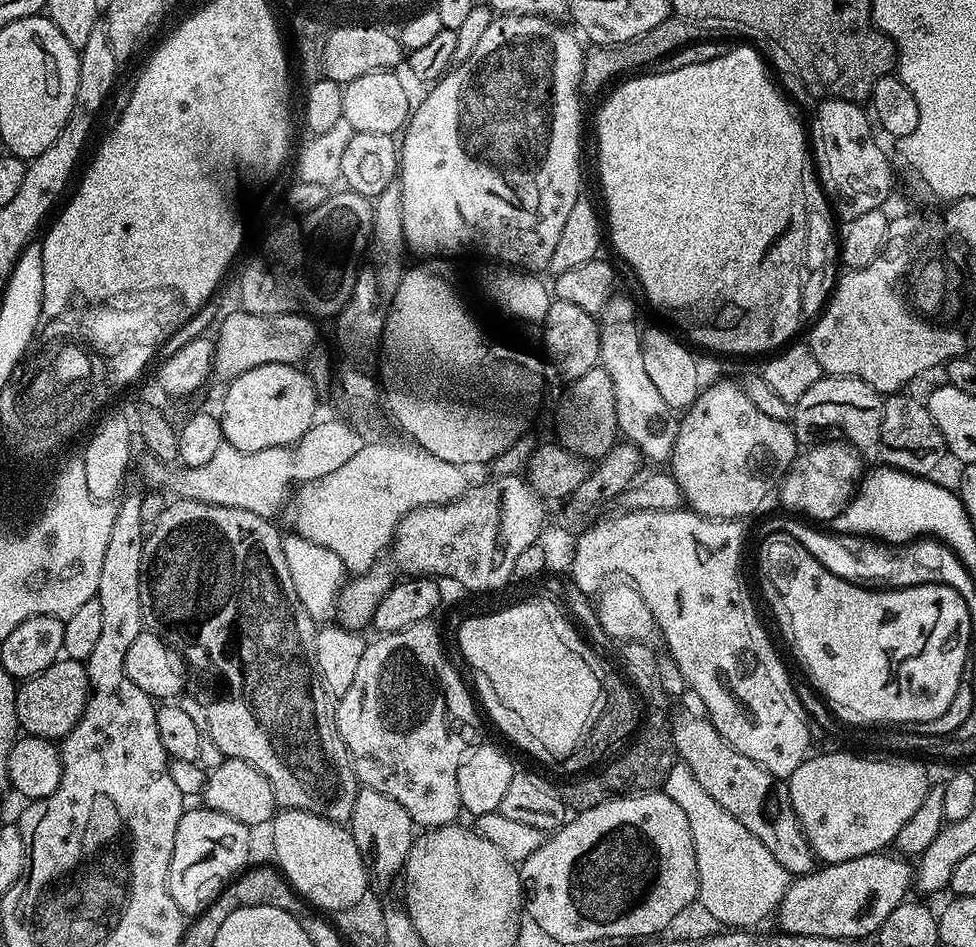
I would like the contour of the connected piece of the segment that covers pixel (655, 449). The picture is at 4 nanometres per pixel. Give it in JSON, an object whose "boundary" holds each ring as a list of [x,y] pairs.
{"boundary":[[[614,294],[598,314],[600,326],[600,362],[599,367],[610,374],[614,384],[614,410],[619,435],[629,444],[638,446],[645,461],[652,460],[656,466],[664,466],[672,459],[674,442],[678,438],[677,413],[666,406],[662,393],[654,387],[642,362],[642,342],[640,333],[642,324],[636,321],[636,308],[628,296]]]}

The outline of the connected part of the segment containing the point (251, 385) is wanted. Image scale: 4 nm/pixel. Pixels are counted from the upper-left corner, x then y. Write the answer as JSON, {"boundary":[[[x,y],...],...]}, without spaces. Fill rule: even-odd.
{"boundary":[[[294,364],[254,366],[254,370],[231,380],[225,387],[224,409],[218,412],[225,441],[243,452],[253,452],[287,448],[301,440],[318,416],[317,385],[302,369]]]}

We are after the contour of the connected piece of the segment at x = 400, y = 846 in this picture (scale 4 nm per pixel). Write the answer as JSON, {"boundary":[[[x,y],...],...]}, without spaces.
{"boundary":[[[361,787],[356,794],[350,831],[354,846],[358,846],[358,854],[362,854],[362,862],[373,889],[386,887],[395,876],[397,879],[403,873],[414,839],[414,825],[410,814],[406,814],[406,810],[402,810],[394,798],[386,798],[386,794],[378,794],[378,790]]]}

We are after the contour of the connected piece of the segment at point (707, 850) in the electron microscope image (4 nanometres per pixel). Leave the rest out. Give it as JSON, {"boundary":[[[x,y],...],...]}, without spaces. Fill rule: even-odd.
{"boundary":[[[683,762],[673,763],[662,790],[678,802],[678,807],[686,814],[686,822],[690,822],[698,862],[698,901],[728,930],[752,930],[759,925],[756,924],[759,920],[771,917],[780,907],[780,899],[790,883],[782,862],[778,862],[778,858],[774,858],[774,854],[770,854],[738,818],[734,818],[734,814],[726,814],[726,810],[702,790],[690,766]]]}

